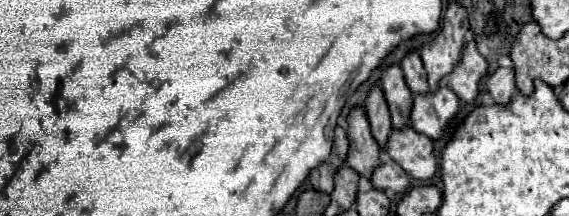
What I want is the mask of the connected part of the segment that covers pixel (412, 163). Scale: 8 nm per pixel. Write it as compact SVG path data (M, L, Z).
M412 127L404 131L392 131L386 153L418 181L428 181L436 175L438 161L432 139L416 133Z

